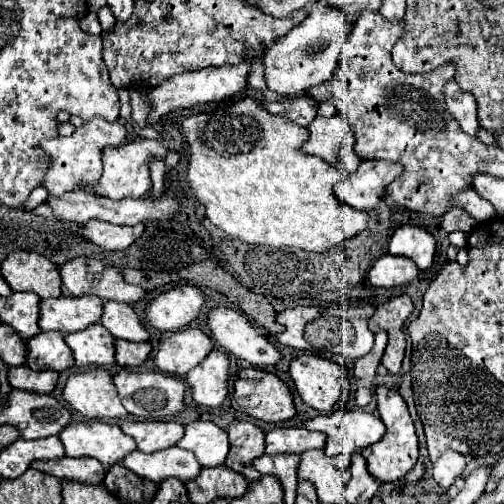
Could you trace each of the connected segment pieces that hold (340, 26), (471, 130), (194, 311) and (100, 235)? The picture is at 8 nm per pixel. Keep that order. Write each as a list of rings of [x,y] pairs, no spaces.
[[[313,1],[309,7],[307,19],[289,31],[287,37],[277,39],[265,53],[263,65],[265,65],[265,79],[271,91],[279,95],[301,95],[313,85],[319,85],[327,81],[337,67],[339,53],[343,51],[347,37],[351,33],[353,21],[339,11],[339,7],[327,7],[327,3]]]
[[[451,79],[443,87],[443,97],[445,97],[447,111],[453,115],[453,119],[457,119],[459,127],[465,133],[475,135],[475,131],[479,127],[479,121],[477,121],[477,103],[475,103],[473,95],[463,91],[457,85],[457,81]]]
[[[175,285],[149,301],[145,317],[159,331],[179,331],[183,325],[197,319],[203,303],[205,295],[199,287]]]
[[[89,221],[83,227],[83,237],[101,245],[103,249],[127,249],[137,237],[141,237],[141,233],[145,231],[145,225],[137,223],[137,225],[113,225],[113,223],[101,223],[101,221]]]

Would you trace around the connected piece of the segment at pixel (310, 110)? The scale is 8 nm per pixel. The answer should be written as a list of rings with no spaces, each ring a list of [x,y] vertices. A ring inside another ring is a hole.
[[[307,95],[295,97],[293,101],[267,101],[263,107],[269,113],[281,115],[281,117],[285,117],[301,127],[307,127],[317,115],[317,101],[307,97]]]

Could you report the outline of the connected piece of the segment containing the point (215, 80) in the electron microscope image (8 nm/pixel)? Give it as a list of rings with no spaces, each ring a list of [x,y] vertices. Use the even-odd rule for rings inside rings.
[[[243,61],[233,67],[207,67],[201,71],[185,71],[185,73],[173,75],[171,79],[163,81],[159,87],[155,87],[149,93],[149,101],[151,101],[151,109],[153,109],[149,115],[149,123],[157,123],[159,117],[167,115],[175,107],[193,107],[193,105],[201,105],[201,103],[209,103],[209,101],[223,101],[223,99],[243,91],[247,87],[249,71],[251,71],[251,61]]]

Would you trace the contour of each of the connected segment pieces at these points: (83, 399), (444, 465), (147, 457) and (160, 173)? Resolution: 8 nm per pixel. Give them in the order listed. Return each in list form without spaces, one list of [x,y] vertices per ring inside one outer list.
[[[103,367],[73,373],[63,387],[63,399],[73,411],[79,411],[87,419],[127,417],[127,411],[113,389],[111,373]]]
[[[445,451],[435,463],[433,463],[433,479],[439,487],[449,487],[465,469],[465,455],[457,451]]]
[[[177,445],[157,453],[141,453],[135,449],[123,459],[123,465],[129,467],[135,475],[141,475],[153,483],[161,483],[169,477],[185,483],[189,479],[195,479],[201,471],[195,455]]]
[[[153,158],[150,163],[152,188],[151,193],[155,197],[161,197],[161,189],[164,186],[165,159]]]

